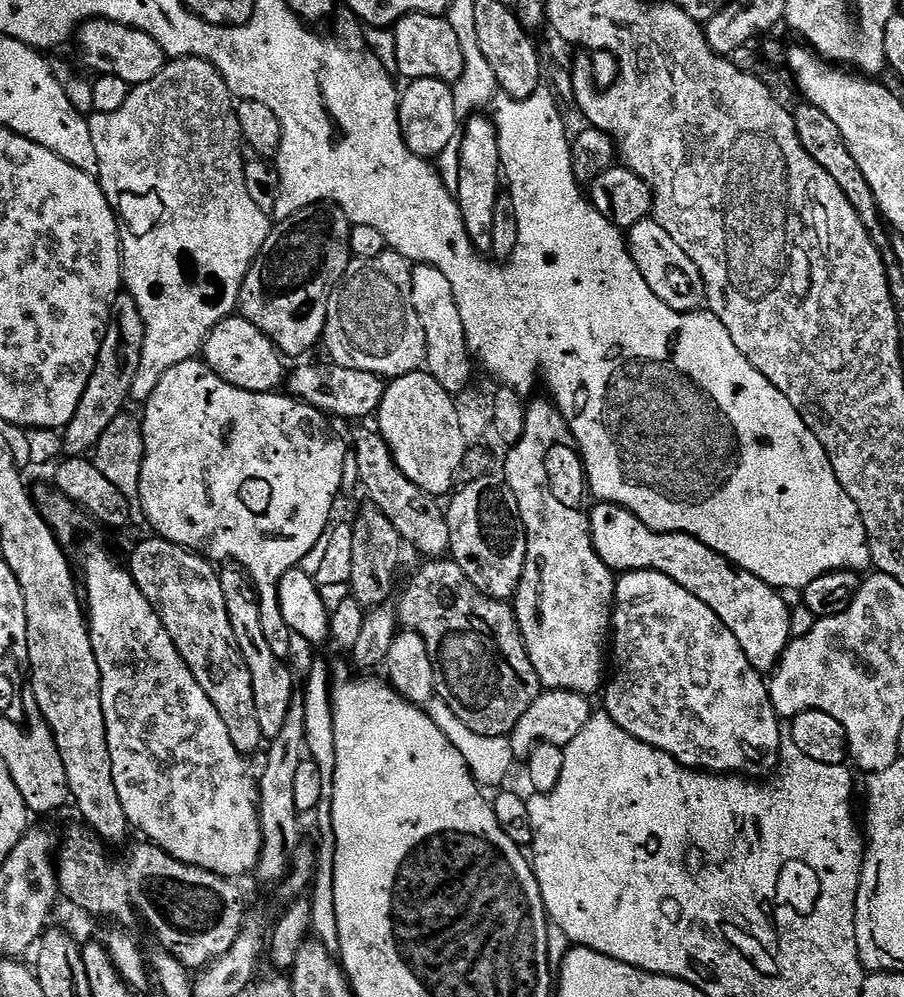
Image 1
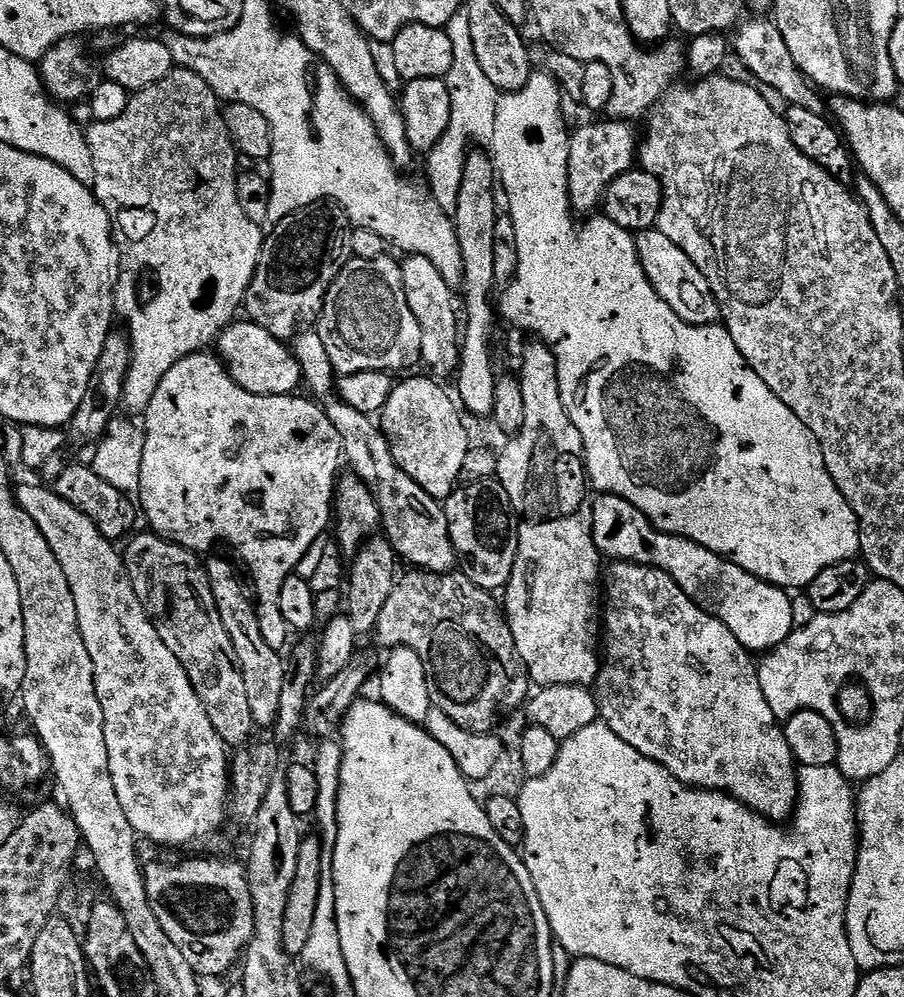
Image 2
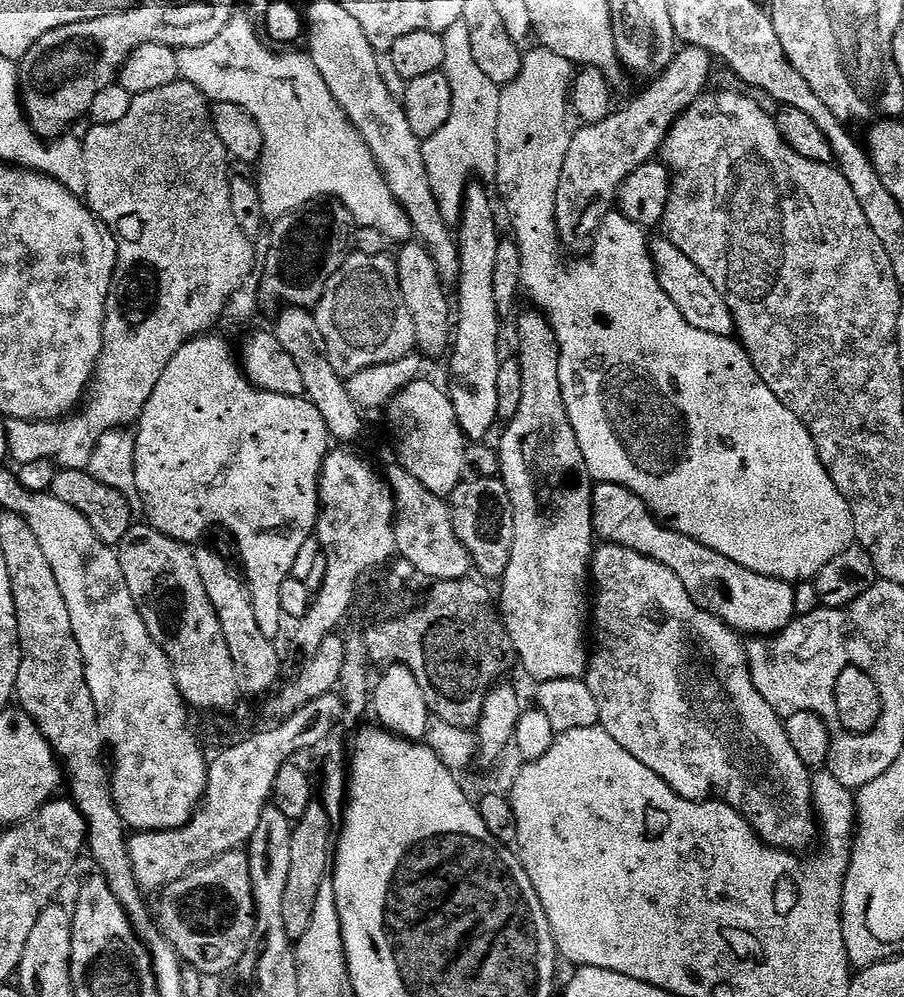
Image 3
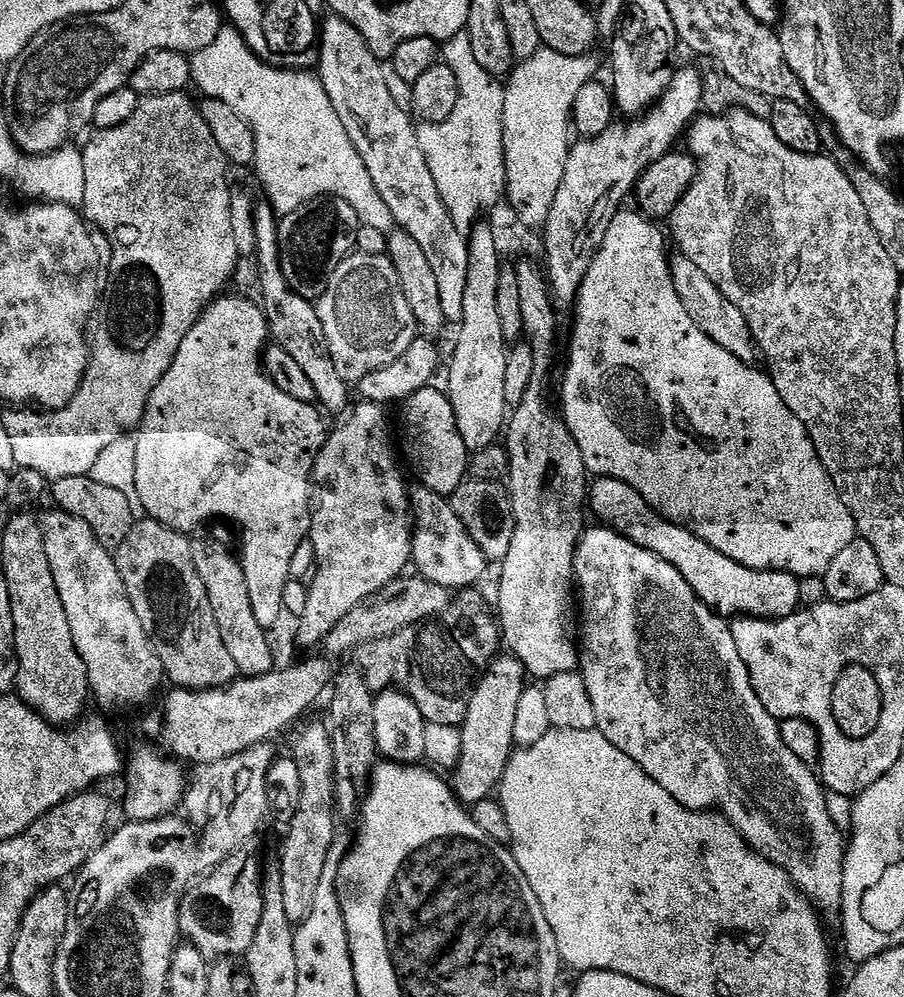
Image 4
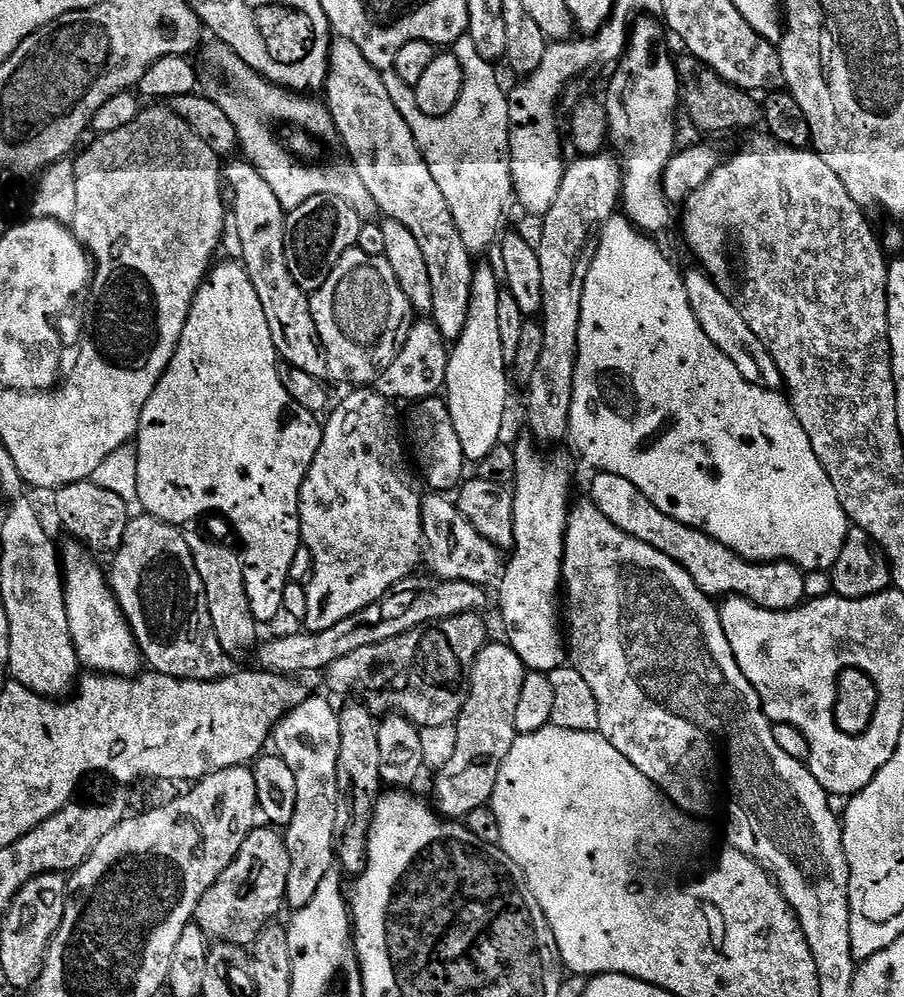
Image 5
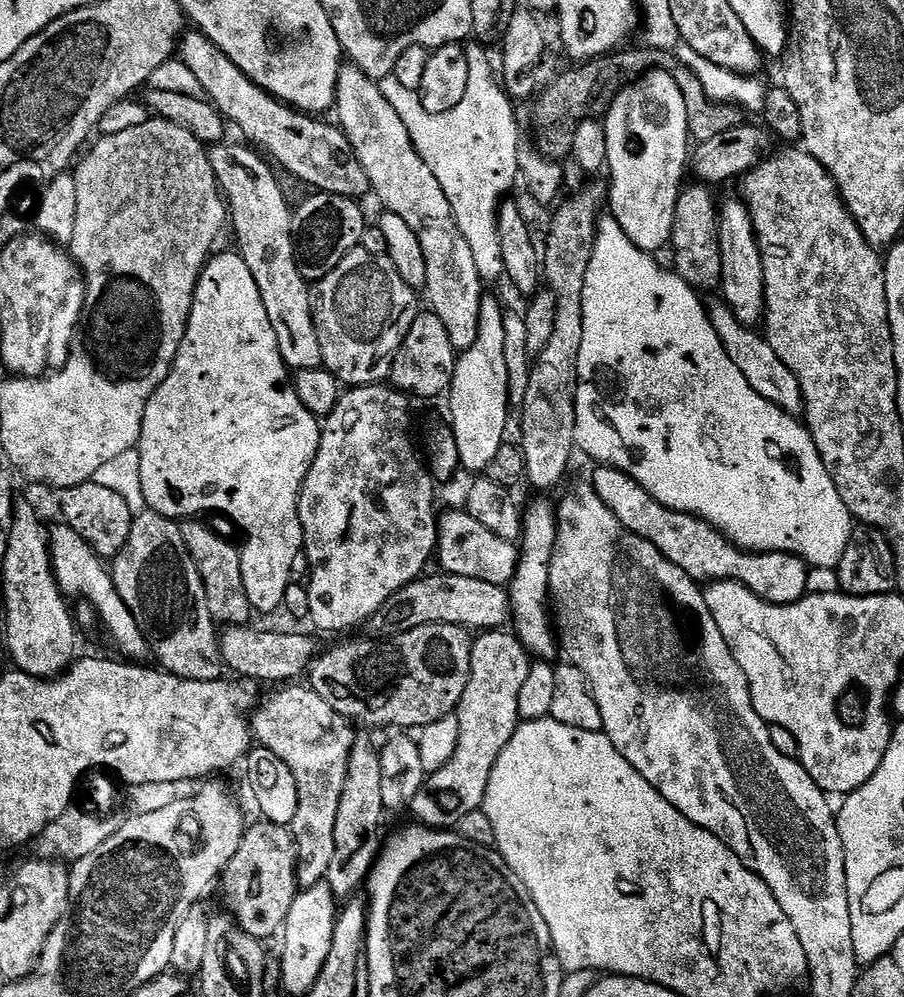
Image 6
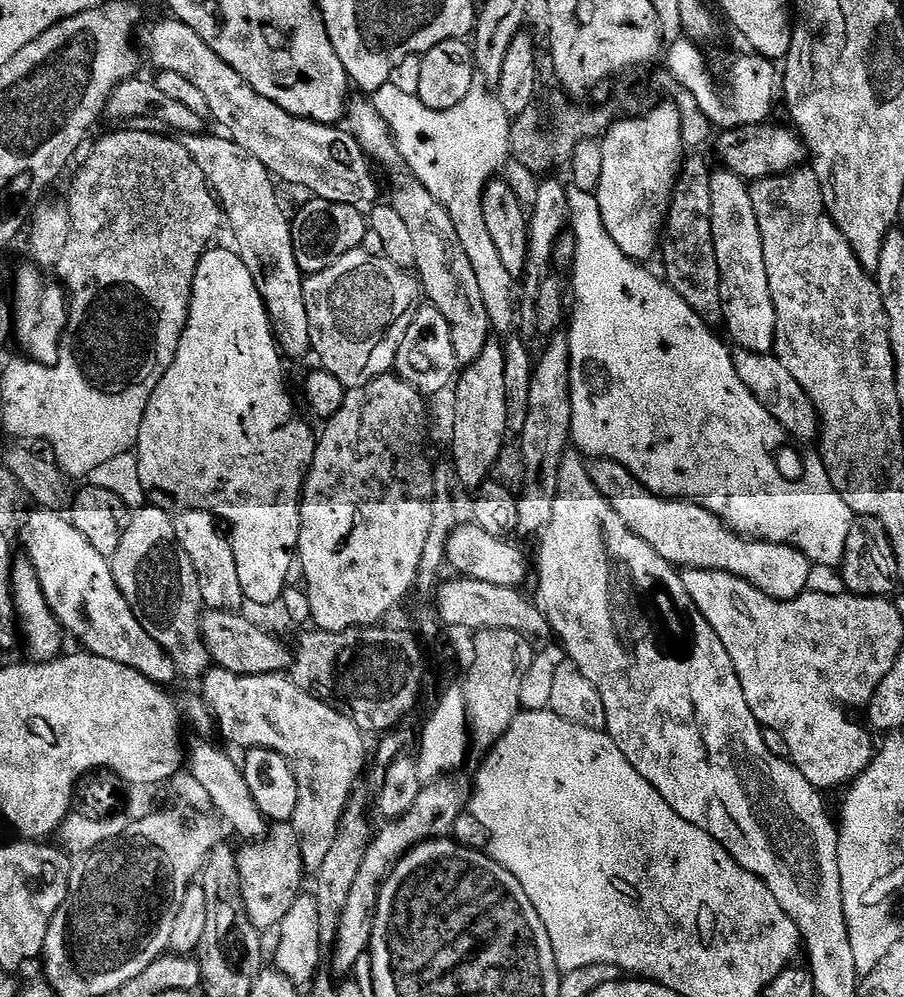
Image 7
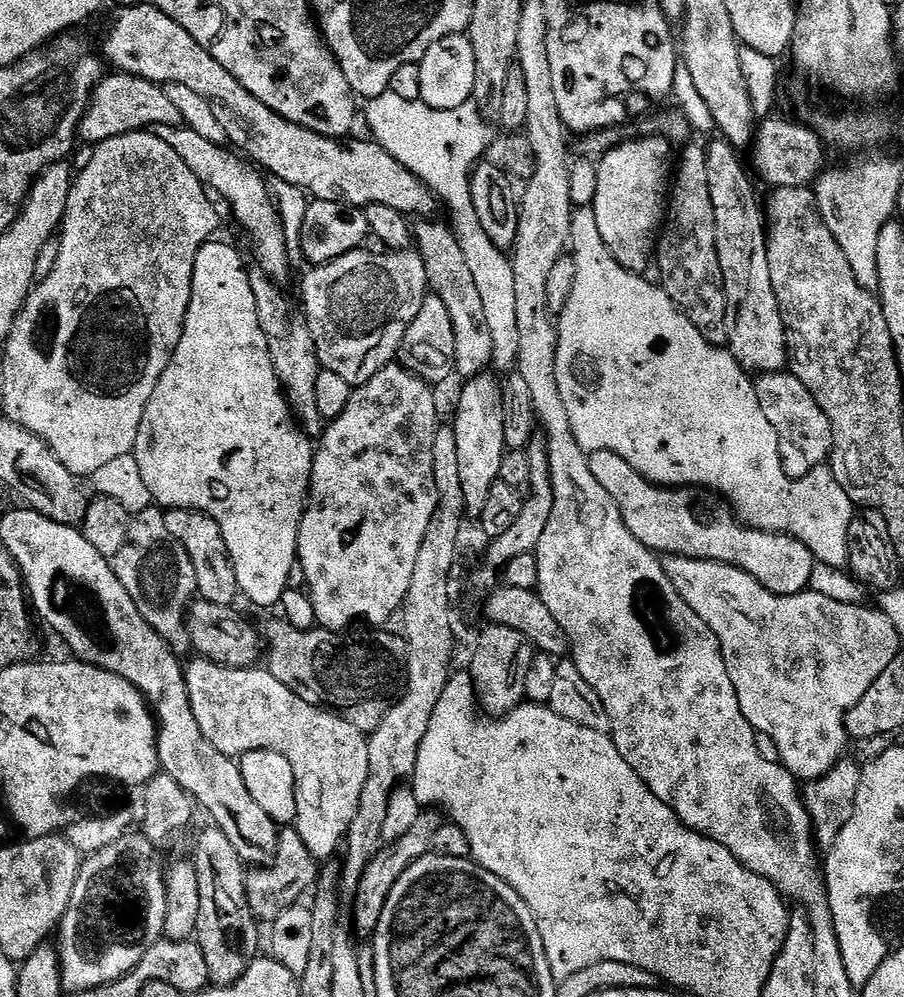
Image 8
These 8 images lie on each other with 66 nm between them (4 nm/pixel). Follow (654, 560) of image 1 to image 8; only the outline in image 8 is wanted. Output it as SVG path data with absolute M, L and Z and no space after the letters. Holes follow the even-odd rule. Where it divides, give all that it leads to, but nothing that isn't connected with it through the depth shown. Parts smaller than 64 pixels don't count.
M594 452L588 457L590 462L590 474L594 479L614 498L630 534L638 538L647 548L651 548L657 554L664 556L685 556L695 560L709 560L710 562L722 562L726 566L734 566L746 574L750 574L766 590L770 590L779 596L793 596L805 591L811 582L811 571L814 570L817 560L798 542L798 538L787 536L781 532L763 532L757 528L749 528L741 522L736 513L727 503L717 502L713 493L702 488L662 488L658 484L651 484L630 462L618 458L613 452Z

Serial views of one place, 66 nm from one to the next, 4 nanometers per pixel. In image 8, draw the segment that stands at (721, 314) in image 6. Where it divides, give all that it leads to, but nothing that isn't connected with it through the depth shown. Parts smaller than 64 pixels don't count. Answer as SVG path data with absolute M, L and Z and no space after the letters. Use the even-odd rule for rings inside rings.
M788 370L757 375L754 383L758 406L762 406L762 414L766 414L770 426L774 426L781 445L785 449L793 448L808 466L823 465L832 455L834 434L830 418L826 418L826 410L814 402L814 394L810 394L810 390L806 390L806 386L802 386L802 382Z

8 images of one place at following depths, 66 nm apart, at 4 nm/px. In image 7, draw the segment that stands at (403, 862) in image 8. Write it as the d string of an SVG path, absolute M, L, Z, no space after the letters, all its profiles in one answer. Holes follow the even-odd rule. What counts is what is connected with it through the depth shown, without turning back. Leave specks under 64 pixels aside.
M441 778L423 785L414 806L400 819L391 819L375 829L366 858L362 858L362 867L358 869L356 881L352 884L342 918L338 922L336 947L331 949L331 971L337 977L348 978L355 973L357 964L372 947L374 922L378 914L378 898L384 885L384 879L394 870L394 866L412 848L428 840L439 840L453 835L456 823L465 815L470 804L470 788L456 778Z

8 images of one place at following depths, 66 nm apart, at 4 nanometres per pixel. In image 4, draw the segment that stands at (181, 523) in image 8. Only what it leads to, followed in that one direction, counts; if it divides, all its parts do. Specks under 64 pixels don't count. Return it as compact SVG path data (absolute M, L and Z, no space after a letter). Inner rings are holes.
M192 540L194 566L198 566L198 575L202 577L202 586L206 586L206 594L210 598L210 607L214 609L214 618L218 622L218 630L222 630L222 642L226 642L226 650L234 658L234 666L241 677L261 676L273 671L272 648L268 645L269 633L258 626L258 618L254 618L254 606L250 606L250 586L246 586L246 574L239 555L236 556L224 544L216 540Z

